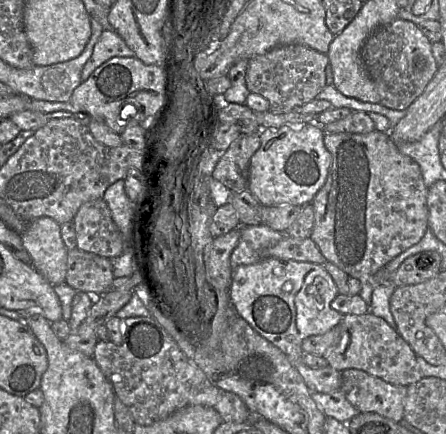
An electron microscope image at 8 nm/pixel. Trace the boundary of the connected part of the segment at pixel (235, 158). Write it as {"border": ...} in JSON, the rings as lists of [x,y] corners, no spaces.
{"border":[[[260,132],[241,134],[218,160],[212,178],[233,193],[246,190],[250,159],[260,144]]]}

